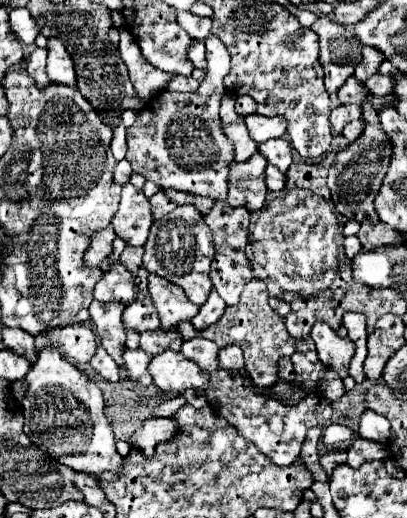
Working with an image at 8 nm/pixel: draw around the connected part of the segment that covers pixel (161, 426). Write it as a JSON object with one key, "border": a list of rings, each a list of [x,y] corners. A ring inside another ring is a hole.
{"border":[[[150,418],[146,420],[128,440],[130,446],[136,446],[144,456],[154,454],[154,446],[162,440],[170,440],[176,434],[176,422],[170,418]]]}

